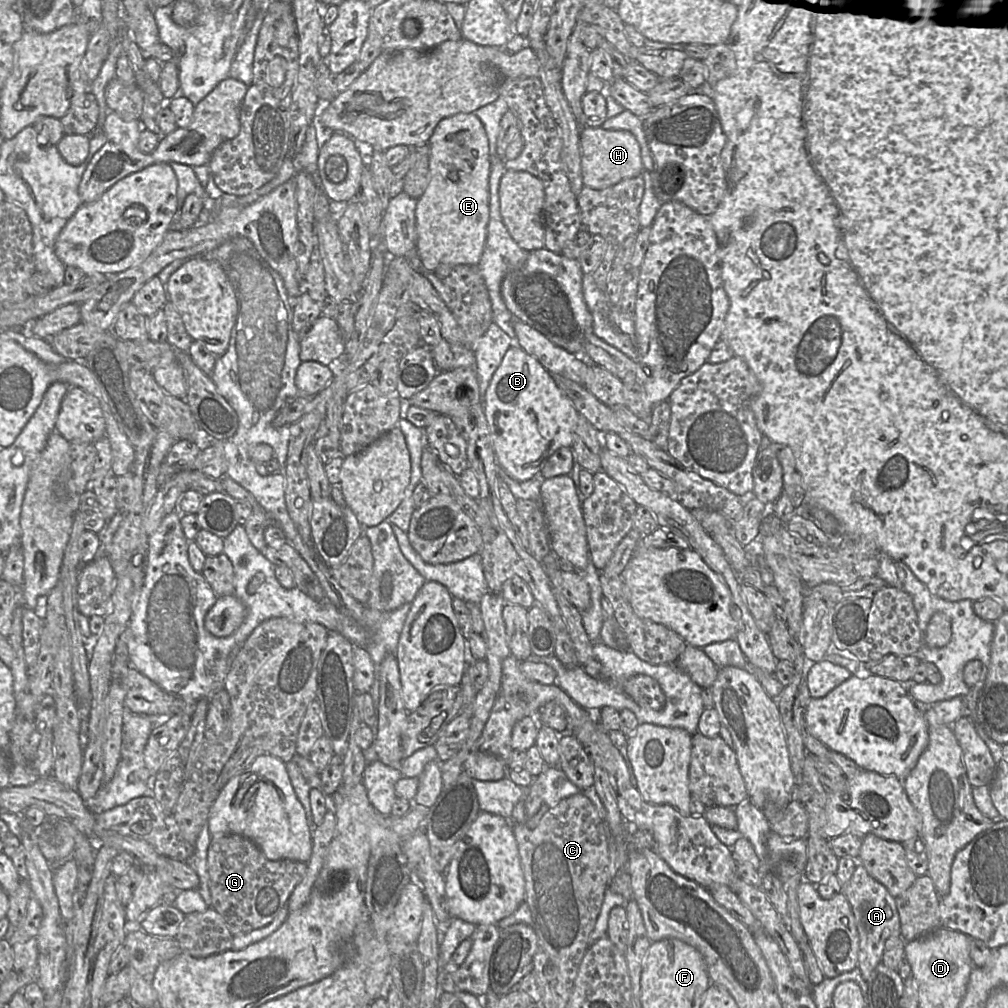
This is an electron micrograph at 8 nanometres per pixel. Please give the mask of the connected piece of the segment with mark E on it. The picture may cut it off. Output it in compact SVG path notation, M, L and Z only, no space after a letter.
M474 113L442 119L427 144L430 148L429 183L416 203L417 252L423 266L433 273L440 265L477 267L484 250L490 218L489 177L491 155L485 129Z

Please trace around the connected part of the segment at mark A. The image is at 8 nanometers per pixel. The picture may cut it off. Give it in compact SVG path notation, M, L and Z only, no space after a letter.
M857 863L851 879L842 886L841 893L847 898L855 918L859 935L858 968L866 981L874 968L882 962L886 940L891 936L901 936L895 898L859 863Z

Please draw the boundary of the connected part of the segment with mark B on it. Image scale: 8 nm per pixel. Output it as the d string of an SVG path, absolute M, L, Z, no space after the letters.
M518 344L505 353L487 387L484 413L489 426L493 450L500 467L514 480L527 481L538 475L558 449L570 447L580 415L571 401L555 384L552 375Z

